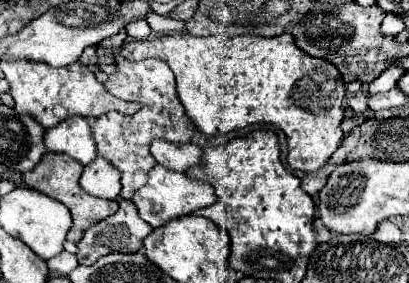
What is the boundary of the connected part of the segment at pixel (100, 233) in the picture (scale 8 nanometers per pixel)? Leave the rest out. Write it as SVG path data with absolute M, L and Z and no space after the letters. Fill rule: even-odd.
M120 198L118 200L120 204L120 210L112 216L108 216L106 220L98 222L96 226L92 226L88 230L88 234L84 234L84 238L76 244L78 246L78 262L84 264L84 266L90 266L94 264L100 256L104 254L110 254L110 252L124 252L124 254L134 254L134 252L140 252L142 250L142 240L152 232L150 224L146 224L140 216L138 216L138 210L136 206L130 202L130 200L124 200ZM120 224L120 226L118 226Z

